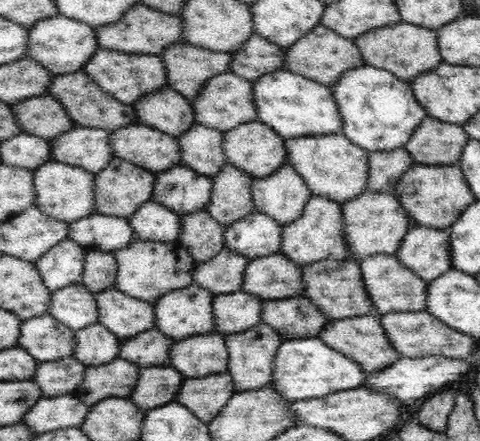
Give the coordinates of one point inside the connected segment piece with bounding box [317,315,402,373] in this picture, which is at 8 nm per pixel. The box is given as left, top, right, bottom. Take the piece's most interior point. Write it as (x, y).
(362, 339)

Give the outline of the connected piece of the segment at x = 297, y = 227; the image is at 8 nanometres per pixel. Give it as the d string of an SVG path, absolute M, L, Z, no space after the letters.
M310 196L308 204L304 205L300 218L283 224L279 253L286 254L290 260L302 265L324 259L353 259L349 256L347 238L343 236L343 222L341 222L341 218L340 203L322 196Z

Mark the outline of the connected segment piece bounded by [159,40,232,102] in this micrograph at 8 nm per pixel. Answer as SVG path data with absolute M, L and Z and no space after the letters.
M185 40L168 45L159 56L166 65L166 81L170 85L169 88L190 102L200 94L200 90L212 76L232 73L232 52L213 52L207 48L194 46Z

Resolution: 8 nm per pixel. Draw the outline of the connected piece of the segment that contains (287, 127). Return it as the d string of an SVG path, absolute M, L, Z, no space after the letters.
M276 70L252 81L252 91L256 99L256 121L268 125L282 139L300 136L334 136L342 134L342 117L328 86L318 84L303 75Z

